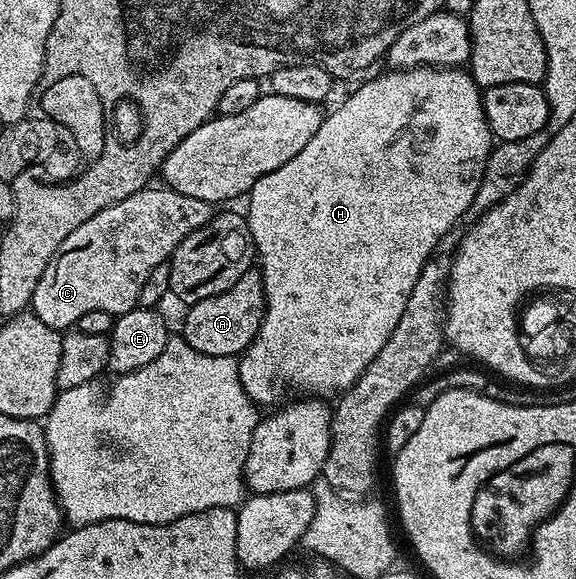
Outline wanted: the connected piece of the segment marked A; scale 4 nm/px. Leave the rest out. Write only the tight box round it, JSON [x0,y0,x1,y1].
[182,268,264,358]

